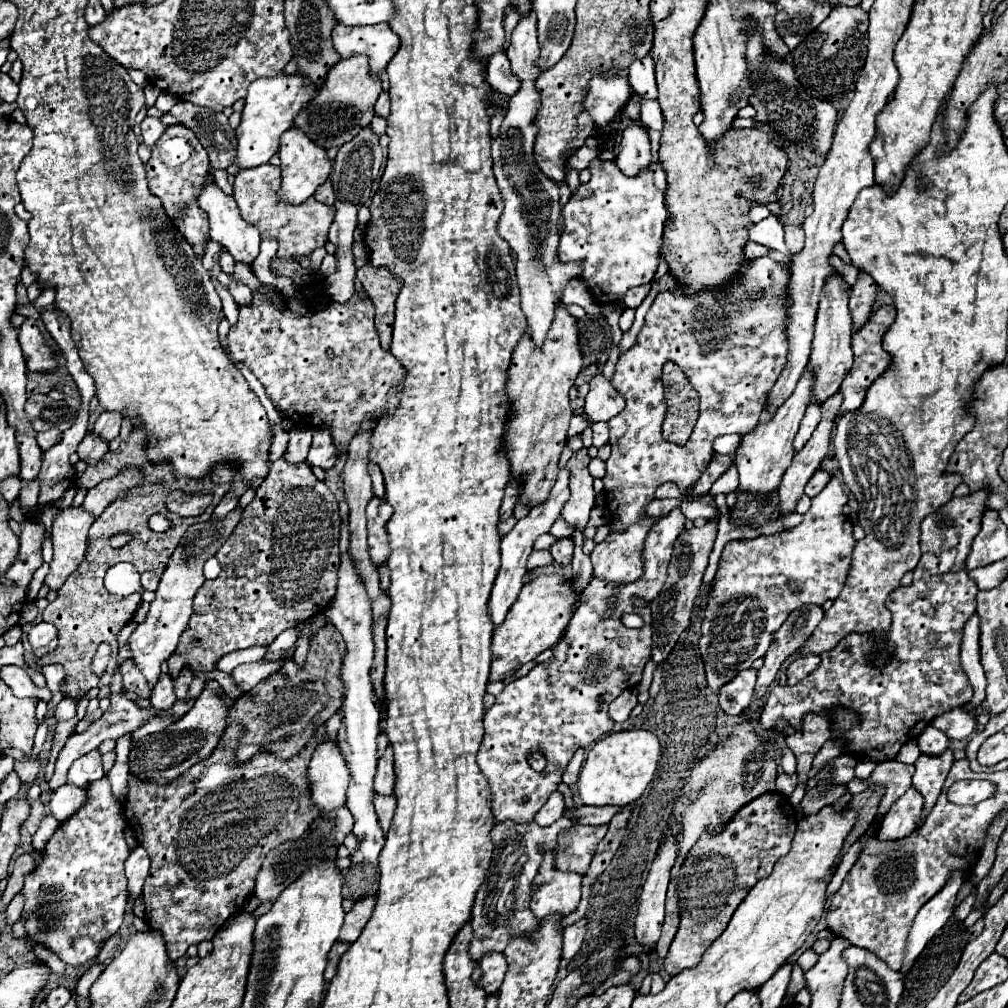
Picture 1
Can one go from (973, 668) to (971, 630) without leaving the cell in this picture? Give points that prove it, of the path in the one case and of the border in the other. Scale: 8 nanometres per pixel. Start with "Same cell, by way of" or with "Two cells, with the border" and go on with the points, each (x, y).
Same cell, by way of (971, 649)

